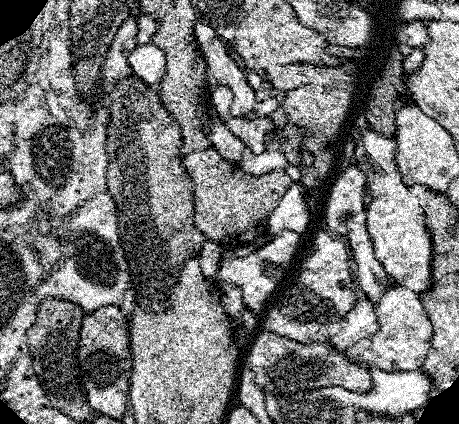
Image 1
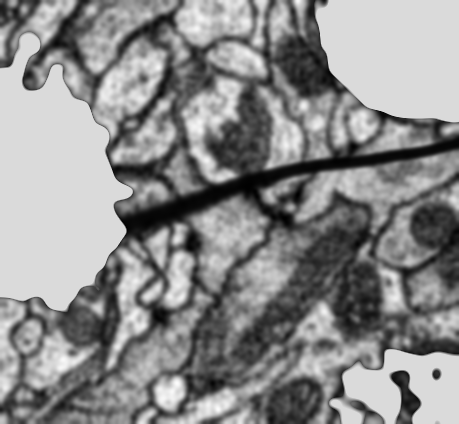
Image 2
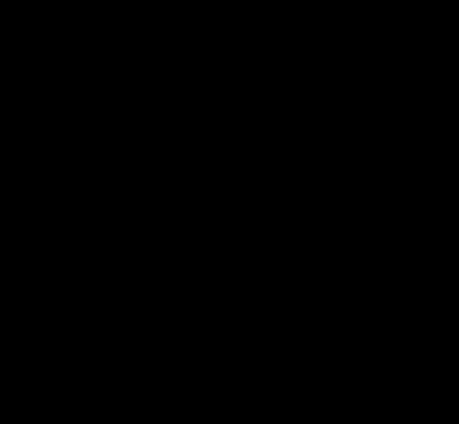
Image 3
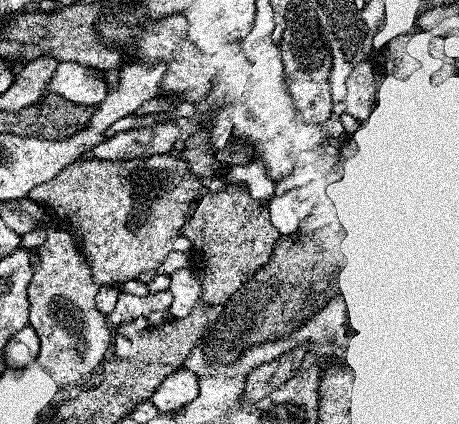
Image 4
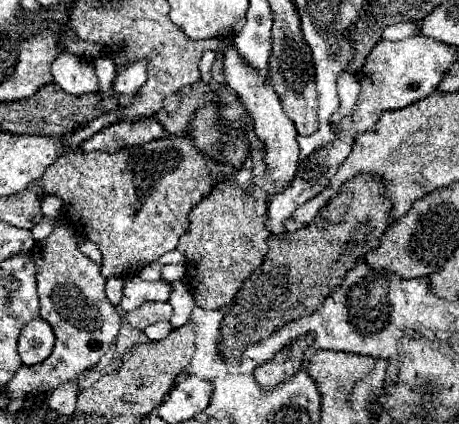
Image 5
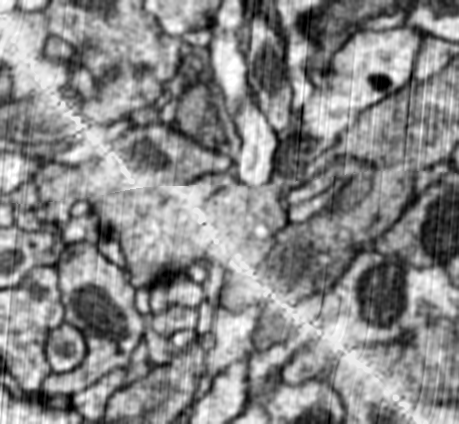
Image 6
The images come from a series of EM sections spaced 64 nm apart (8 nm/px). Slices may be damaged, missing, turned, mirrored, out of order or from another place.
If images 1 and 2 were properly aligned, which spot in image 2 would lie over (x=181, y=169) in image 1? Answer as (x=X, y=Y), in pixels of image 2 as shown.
(x=230, y=288)

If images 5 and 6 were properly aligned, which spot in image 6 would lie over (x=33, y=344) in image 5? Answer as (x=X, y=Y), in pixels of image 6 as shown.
(x=59, y=350)

